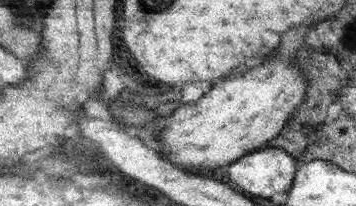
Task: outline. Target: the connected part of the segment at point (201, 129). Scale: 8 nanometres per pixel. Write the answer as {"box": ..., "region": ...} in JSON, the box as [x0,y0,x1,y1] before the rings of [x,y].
{"box":[159,62,306,170],"region":[[[270,62],[258,68],[252,68],[236,78],[230,76],[228,80],[218,82],[202,100],[198,102],[182,103],[170,117],[168,124],[162,129],[159,136],[161,154],[170,162],[190,170],[194,168],[220,168],[240,160],[243,156],[250,155],[267,146],[269,140],[276,138],[279,132],[285,130],[286,123],[290,120],[298,106],[306,96],[306,78],[292,62]]]}

